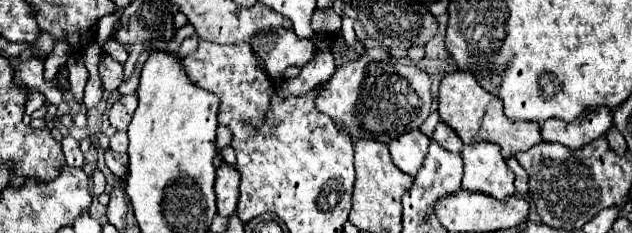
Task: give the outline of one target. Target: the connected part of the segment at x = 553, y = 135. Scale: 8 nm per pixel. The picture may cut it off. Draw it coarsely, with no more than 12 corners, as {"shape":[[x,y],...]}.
{"shape":[[586,110],[576,122],[548,120],[540,126],[544,142],[578,150],[604,136],[612,112]]}

